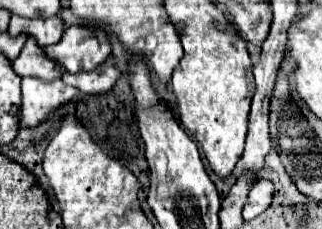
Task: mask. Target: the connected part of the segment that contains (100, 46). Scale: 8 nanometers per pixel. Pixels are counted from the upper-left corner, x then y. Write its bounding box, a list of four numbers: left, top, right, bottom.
[44,25,112,73]

